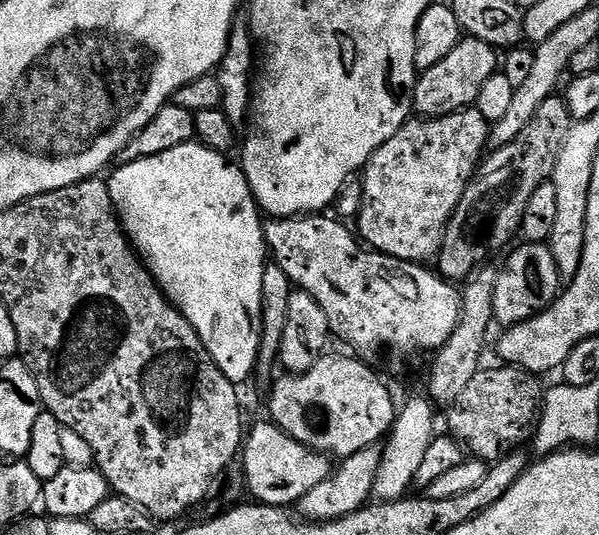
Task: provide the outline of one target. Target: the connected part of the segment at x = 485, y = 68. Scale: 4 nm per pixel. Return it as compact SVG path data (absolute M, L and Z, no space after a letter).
M463 36L462 41L456 43L456 48L446 58L440 59L440 63L436 63L436 67L421 70L418 80L414 82L413 112L419 118L425 119L427 117L443 117L449 113L458 113L462 109L471 108L477 102L484 82L492 79L492 75L499 72L499 69L500 53L495 46L484 43L475 37Z

